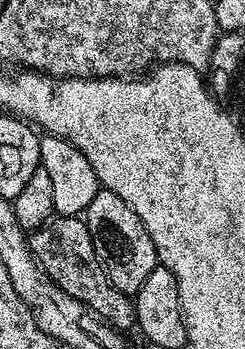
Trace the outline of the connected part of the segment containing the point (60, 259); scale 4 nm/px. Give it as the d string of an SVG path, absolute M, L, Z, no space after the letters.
M56 214L30 233L29 243L36 262L65 294L69 294L69 298L77 298L77 302L84 304L94 316L116 330L136 327L134 299L109 282L107 271L95 253L86 219Z

